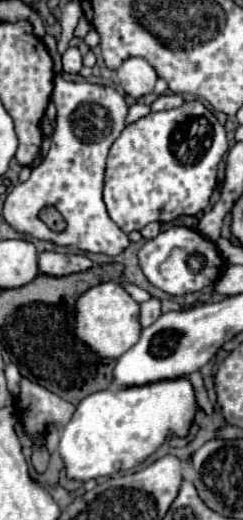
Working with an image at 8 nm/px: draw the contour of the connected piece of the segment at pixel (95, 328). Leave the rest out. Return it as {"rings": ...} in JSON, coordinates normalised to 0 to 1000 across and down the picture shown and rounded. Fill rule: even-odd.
{"rings":[[[420,542],[329,577],[313,577],[313,623],[305,623],[305,642],[329,658],[346,658],[395,685],[412,688],[494,688],[527,669],[560,662],[576,650],[576,619],[568,619],[568,581],[543,577],[543,569],[486,546],[486,542]]]}

